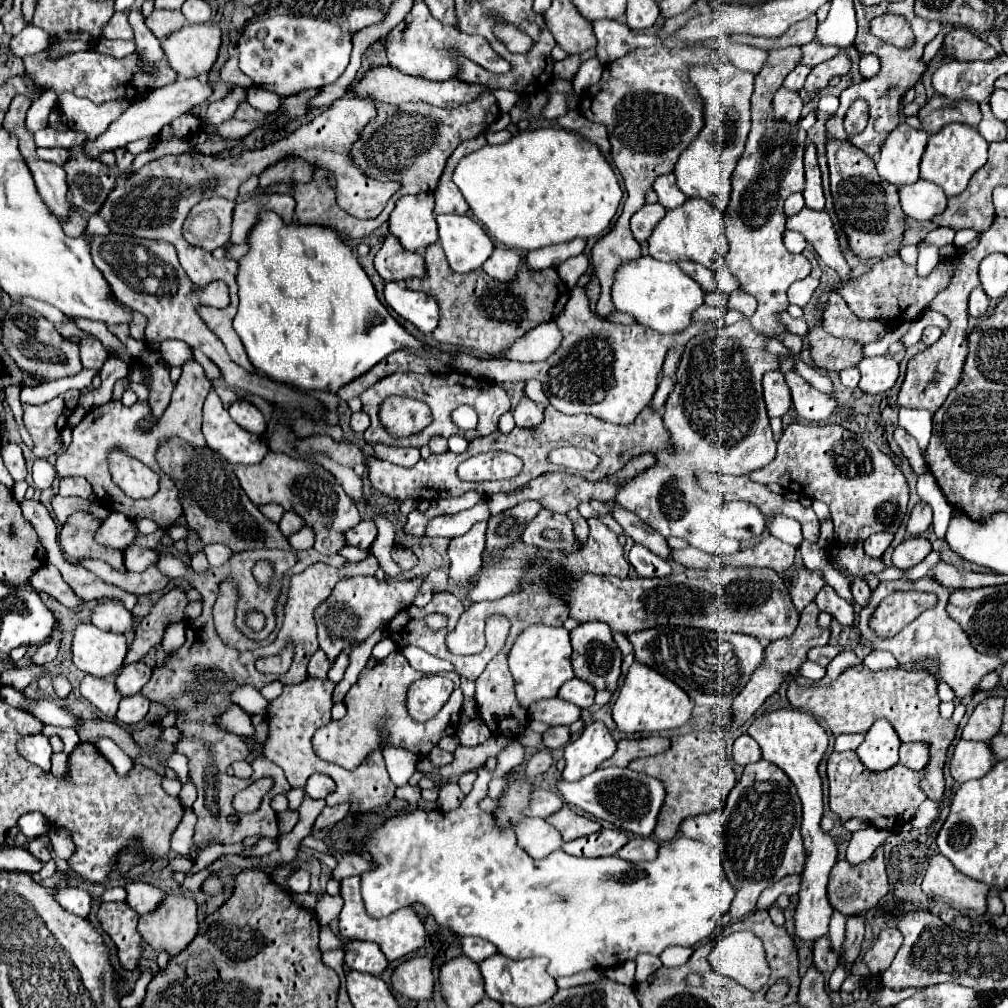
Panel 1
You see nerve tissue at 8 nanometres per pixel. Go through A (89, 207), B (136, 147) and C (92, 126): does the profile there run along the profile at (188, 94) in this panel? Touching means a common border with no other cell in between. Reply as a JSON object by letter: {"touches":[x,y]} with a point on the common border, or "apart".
{"A":{"touches":[87,157]},"B":{"touches":[141,138]},"C":{"touches":[109,124]}}

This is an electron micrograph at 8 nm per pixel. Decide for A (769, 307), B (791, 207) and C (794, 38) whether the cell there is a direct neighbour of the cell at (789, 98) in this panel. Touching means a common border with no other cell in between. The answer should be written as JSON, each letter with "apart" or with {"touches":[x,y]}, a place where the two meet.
{"A":{"touches":[771,112]},"B":"apart","C":"apart"}

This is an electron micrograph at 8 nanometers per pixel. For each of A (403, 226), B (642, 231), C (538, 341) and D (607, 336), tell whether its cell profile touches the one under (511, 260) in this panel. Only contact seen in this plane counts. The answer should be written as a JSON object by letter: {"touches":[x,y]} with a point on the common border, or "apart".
{"A":"apart","B":"apart","C":"apart","D":"apart"}

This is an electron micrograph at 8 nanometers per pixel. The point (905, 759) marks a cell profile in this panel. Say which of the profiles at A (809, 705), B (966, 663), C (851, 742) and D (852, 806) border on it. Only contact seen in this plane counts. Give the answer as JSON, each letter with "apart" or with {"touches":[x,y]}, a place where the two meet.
{"A":{"touches":[921,741]},"B":"apart","C":"apart","D":{"touches":[910,769]}}

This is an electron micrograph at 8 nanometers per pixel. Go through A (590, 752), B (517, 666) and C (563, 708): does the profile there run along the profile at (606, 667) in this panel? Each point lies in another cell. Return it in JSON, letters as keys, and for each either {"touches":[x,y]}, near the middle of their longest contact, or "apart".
{"A":"apart","B":{"touches":[571,654]},"C":"apart"}

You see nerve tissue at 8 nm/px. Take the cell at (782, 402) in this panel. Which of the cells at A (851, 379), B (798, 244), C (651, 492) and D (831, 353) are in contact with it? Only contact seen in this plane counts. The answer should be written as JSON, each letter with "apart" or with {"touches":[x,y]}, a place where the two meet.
{"A":"apart","B":"apart","C":{"touches":[761,381]},"D":"apart"}

